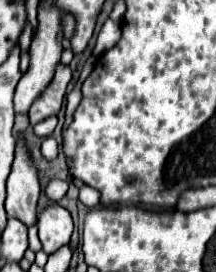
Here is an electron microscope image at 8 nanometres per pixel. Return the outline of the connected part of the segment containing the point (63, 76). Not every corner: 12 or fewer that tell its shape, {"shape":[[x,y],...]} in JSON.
{"shape":[[57,64],[53,80],[31,104],[31,124],[59,112],[69,66]]}

